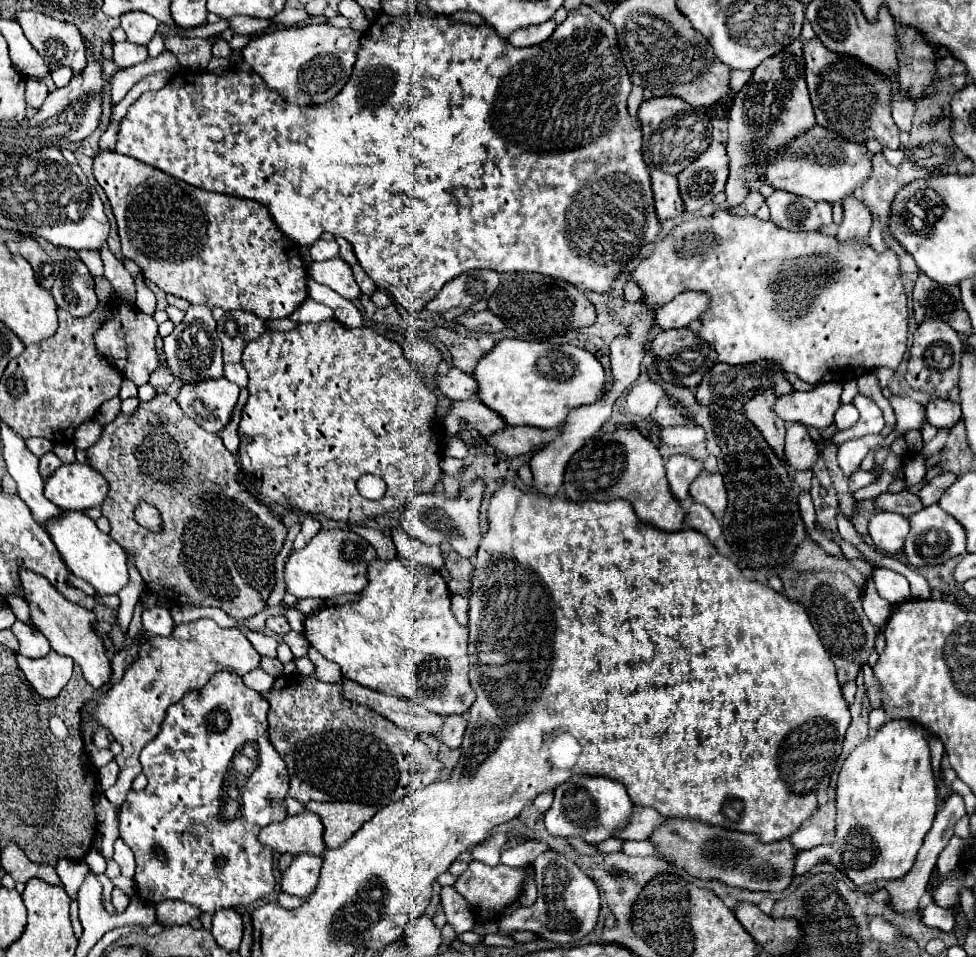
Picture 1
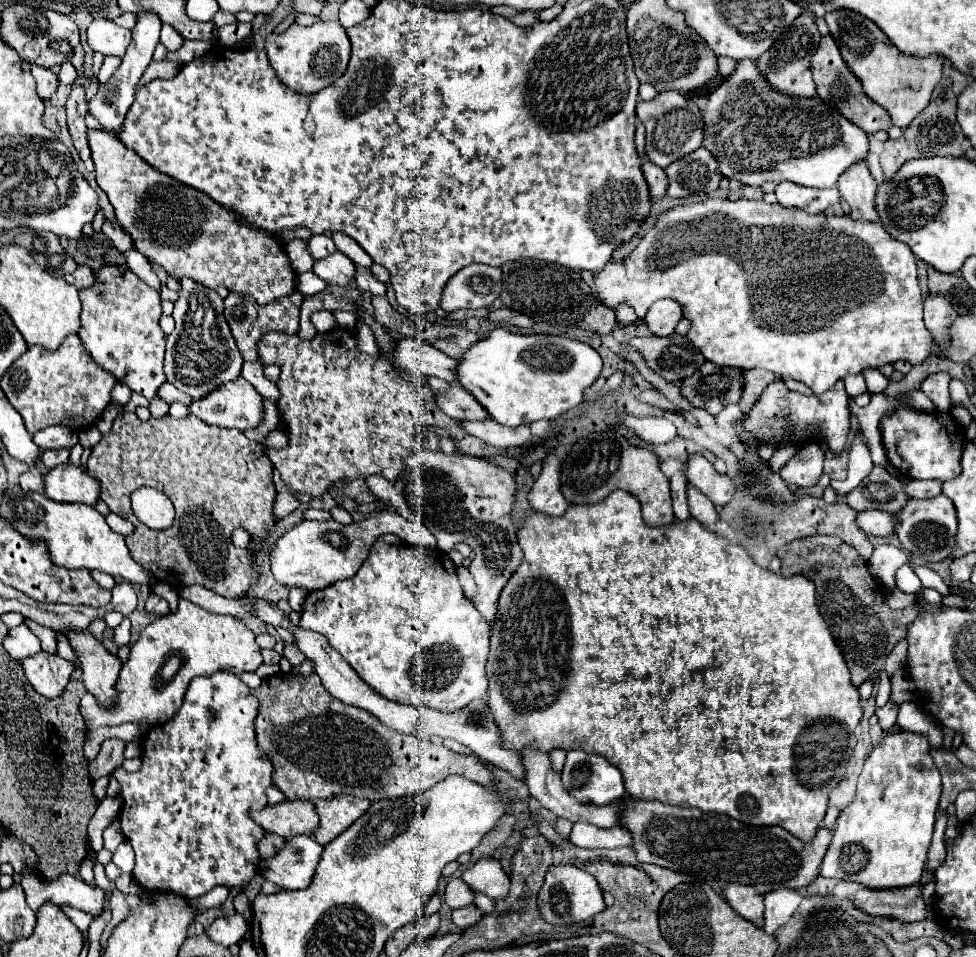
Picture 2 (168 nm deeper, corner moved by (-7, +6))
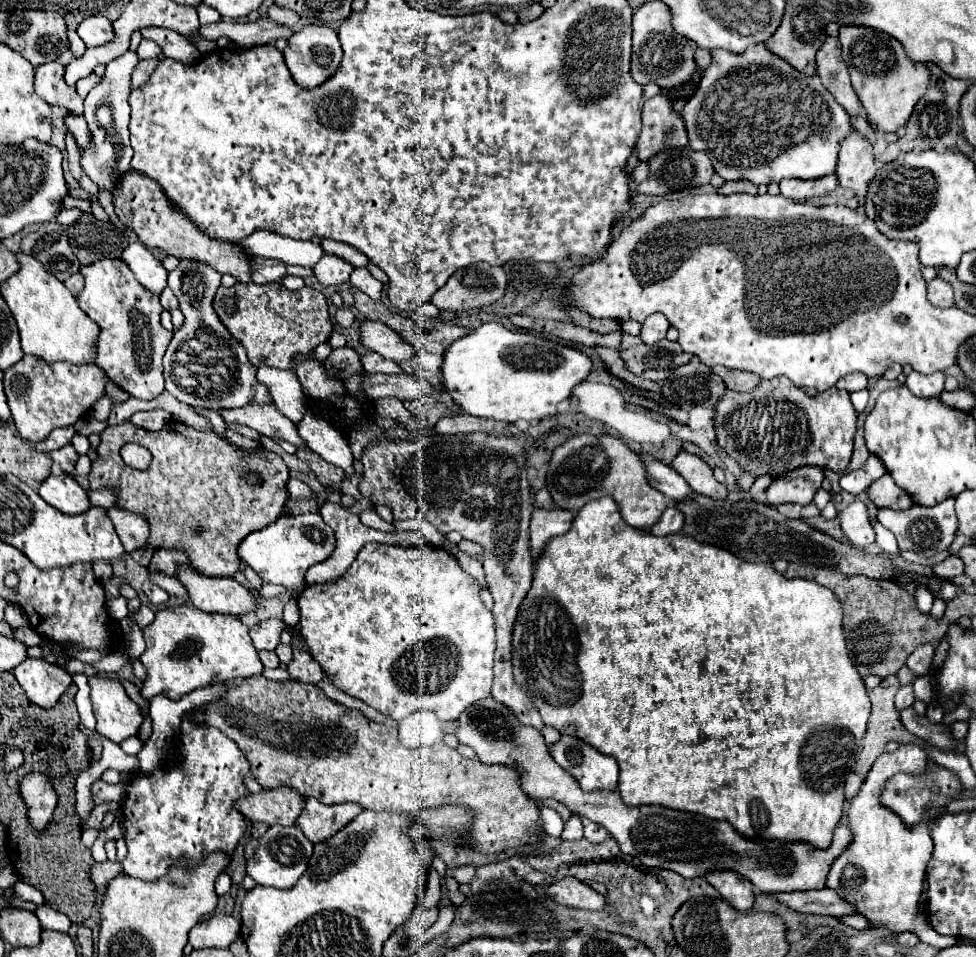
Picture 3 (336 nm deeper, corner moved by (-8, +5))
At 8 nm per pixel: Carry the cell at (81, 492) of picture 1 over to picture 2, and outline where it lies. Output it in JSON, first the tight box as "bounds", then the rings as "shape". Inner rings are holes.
{"bounds":[45,462,99,506],"shape":[[[69,462],[47,472],[45,494],[55,502],[95,506],[99,500],[99,482]]]}

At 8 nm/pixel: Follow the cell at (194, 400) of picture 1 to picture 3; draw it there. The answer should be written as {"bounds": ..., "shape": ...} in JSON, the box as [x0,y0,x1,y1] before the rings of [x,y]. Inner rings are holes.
{"bounds":[218,401,304,447],"shape":[[[250,401],[248,405],[244,405],[240,409],[220,409],[218,413],[224,423],[246,425],[266,437],[280,435],[280,439],[290,441],[298,447],[304,447],[304,441],[296,433],[296,425],[292,421],[288,421],[272,403],[256,405],[256,401]]]}

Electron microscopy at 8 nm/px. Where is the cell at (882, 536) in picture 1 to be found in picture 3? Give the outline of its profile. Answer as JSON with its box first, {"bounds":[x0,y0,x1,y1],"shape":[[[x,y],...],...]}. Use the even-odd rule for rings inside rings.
{"bounds":[840,501,876,549],"shape":[[[862,501],[850,503],[844,511],[840,511],[840,525],[846,533],[846,537],[860,549],[868,547],[870,543],[876,541],[876,533],[872,527],[872,521],[868,517],[868,509]]]}

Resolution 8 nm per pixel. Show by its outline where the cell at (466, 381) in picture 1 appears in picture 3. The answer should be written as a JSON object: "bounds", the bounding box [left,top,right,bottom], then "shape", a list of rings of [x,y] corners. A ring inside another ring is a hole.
{"bounds":[360,321,416,363],"shape":[[[366,321],[362,325],[360,341],[370,349],[382,355],[384,359],[390,359],[394,363],[410,361],[416,355],[416,349],[404,341],[396,331],[386,327],[380,321]]]}

